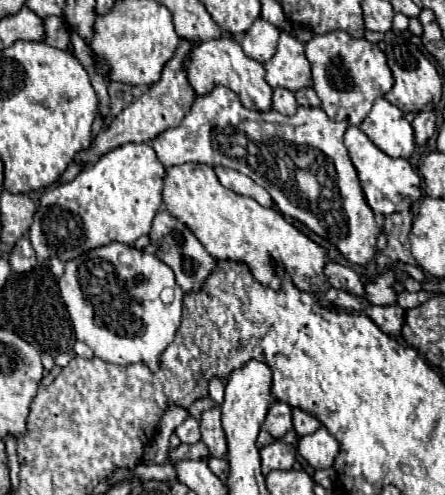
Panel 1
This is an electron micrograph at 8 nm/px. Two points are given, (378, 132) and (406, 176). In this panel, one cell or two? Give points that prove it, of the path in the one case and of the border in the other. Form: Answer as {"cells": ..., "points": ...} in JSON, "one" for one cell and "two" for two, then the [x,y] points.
{"cells":"two","points":[[359,127],[367,135],[367,138],[370,138],[371,142],[375,143],[375,146],[378,146],[385,154],[391,155],[391,158],[408,159]]}

